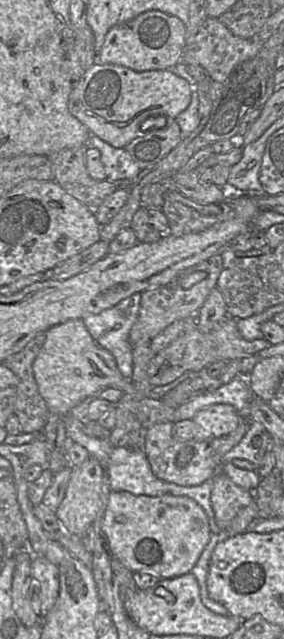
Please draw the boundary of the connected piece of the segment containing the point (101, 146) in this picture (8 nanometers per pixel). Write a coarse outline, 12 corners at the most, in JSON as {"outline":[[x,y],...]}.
{"outline":[[95,135],[106,180],[134,180],[141,168],[124,148]]}

